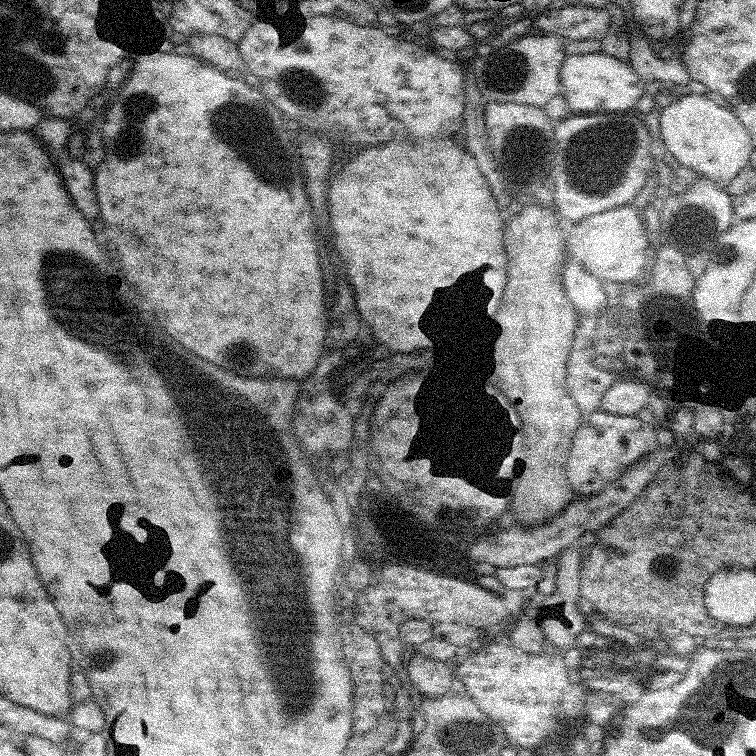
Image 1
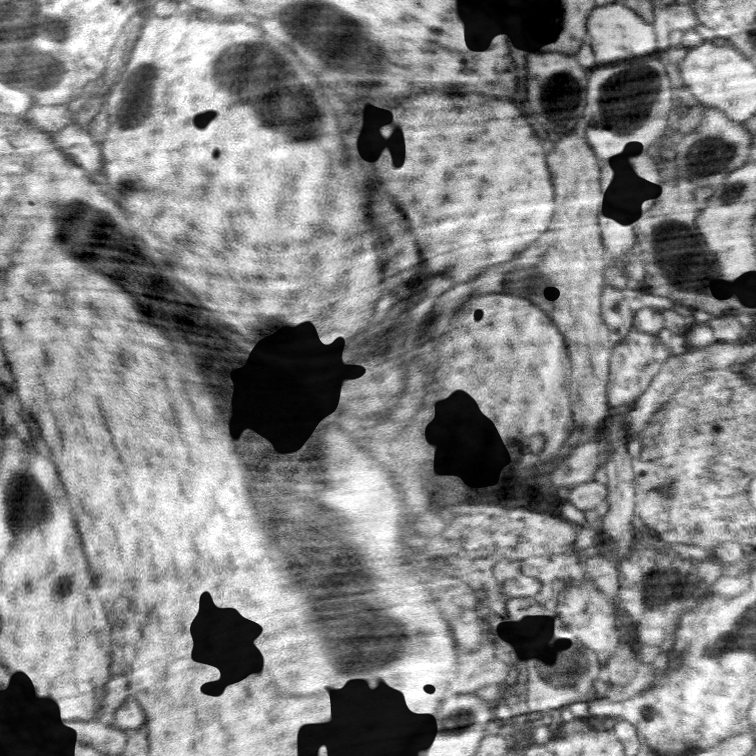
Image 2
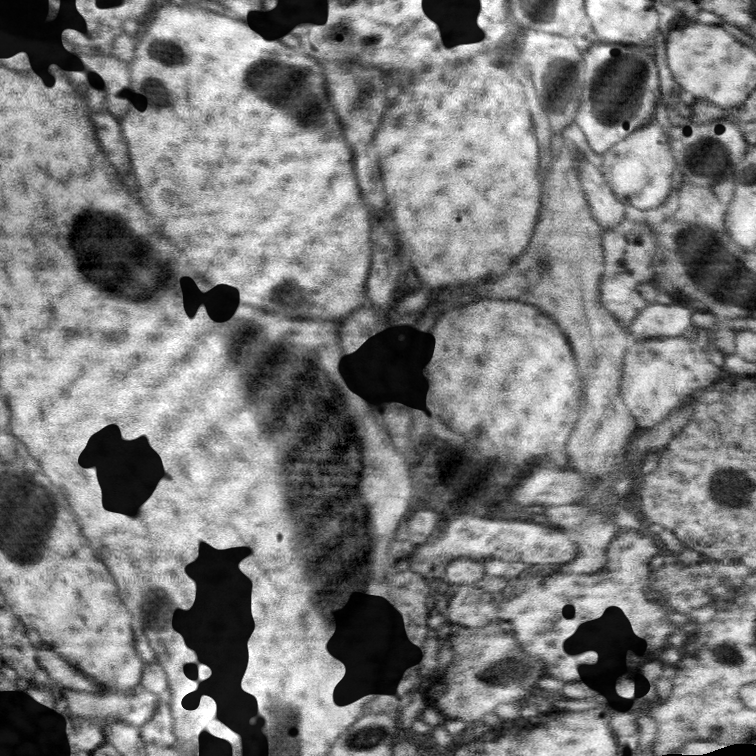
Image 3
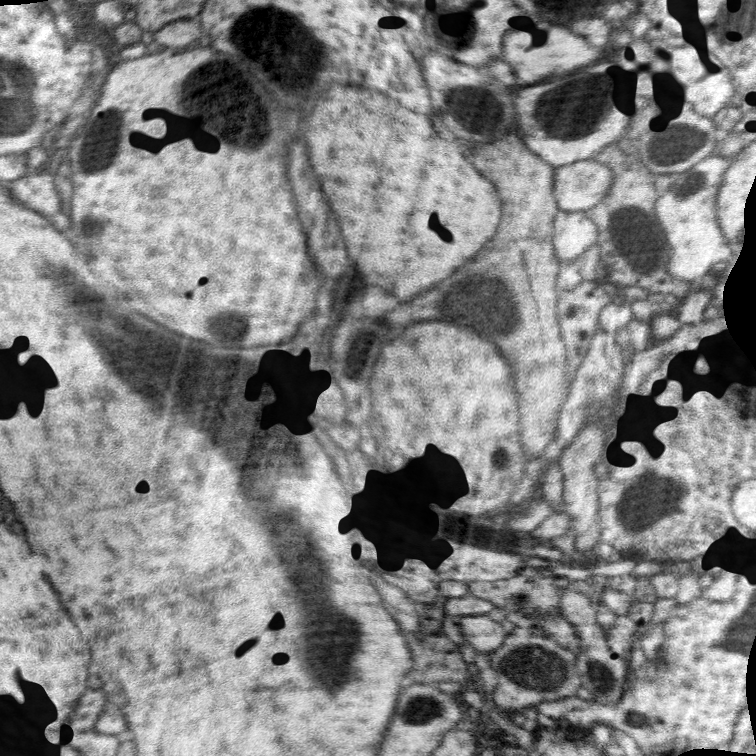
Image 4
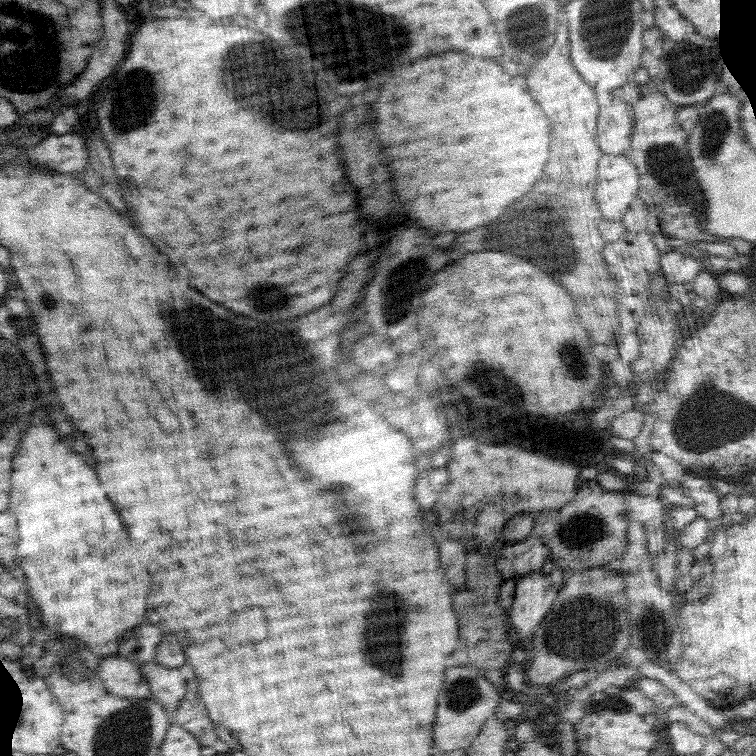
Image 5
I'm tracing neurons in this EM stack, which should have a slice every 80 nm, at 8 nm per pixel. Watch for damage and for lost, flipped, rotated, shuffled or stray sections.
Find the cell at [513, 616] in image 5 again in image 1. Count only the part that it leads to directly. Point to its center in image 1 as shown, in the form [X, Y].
[429, 677]

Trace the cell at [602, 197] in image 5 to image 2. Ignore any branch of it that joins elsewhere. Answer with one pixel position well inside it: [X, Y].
[615, 229]

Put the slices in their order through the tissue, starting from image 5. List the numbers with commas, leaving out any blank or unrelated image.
5, 4, 2, 1, 3

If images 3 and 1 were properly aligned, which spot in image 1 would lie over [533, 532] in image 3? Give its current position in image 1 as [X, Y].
[472, 591]

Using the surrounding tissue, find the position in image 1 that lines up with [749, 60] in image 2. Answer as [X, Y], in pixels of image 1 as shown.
[733, 120]

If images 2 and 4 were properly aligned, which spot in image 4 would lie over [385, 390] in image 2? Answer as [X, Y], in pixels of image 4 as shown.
[333, 391]

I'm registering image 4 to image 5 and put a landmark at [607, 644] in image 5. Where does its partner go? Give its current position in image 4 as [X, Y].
[562, 687]

